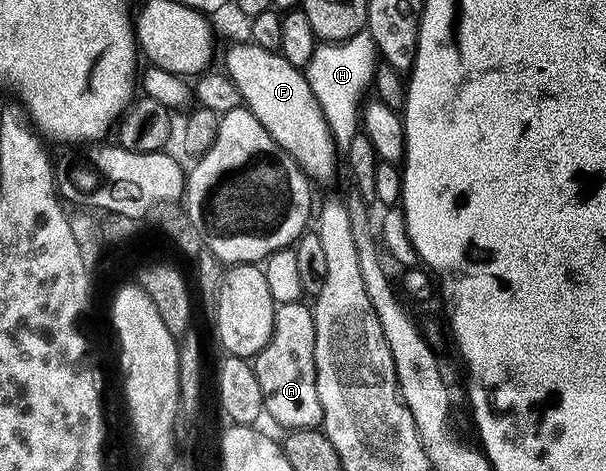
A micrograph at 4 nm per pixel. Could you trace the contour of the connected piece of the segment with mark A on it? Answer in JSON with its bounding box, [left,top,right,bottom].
[253,302,323,431]

